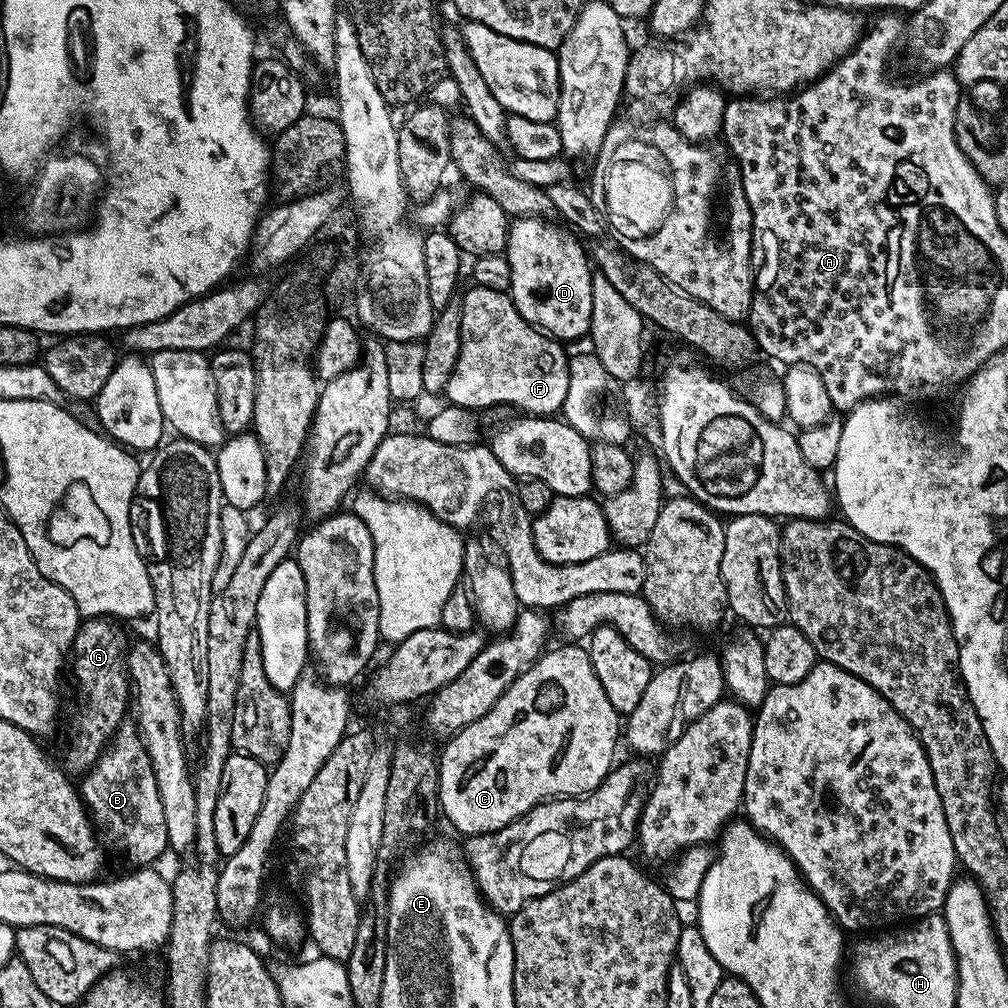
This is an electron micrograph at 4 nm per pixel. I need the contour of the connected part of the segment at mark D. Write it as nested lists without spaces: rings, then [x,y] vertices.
[[[522,216],[509,223],[506,255],[510,262],[510,295],[518,314],[522,314],[526,322],[561,342],[569,342],[579,336],[584,338],[589,335],[594,268],[589,253],[586,250],[584,252],[575,240],[577,237],[567,227],[559,228],[556,224],[548,223],[552,222],[539,216]]]

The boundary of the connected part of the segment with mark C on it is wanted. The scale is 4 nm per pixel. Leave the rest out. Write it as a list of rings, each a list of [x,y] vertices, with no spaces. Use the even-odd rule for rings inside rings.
[[[576,642],[561,645],[545,651],[527,668],[498,698],[490,714],[478,718],[443,745],[444,753],[438,756],[438,808],[443,819],[445,816],[465,837],[505,828],[546,800],[587,796],[612,771],[617,759],[616,739],[622,736],[621,713],[610,706],[610,698],[606,698],[594,666],[590,666],[587,647]]]

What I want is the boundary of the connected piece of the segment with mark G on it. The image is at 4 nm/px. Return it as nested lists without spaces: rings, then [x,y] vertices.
[[[94,616],[81,623],[72,640],[70,668],[72,664],[76,688],[80,691],[80,709],[68,732],[68,745],[64,748],[64,760],[62,759],[62,767],[69,774],[91,772],[112,737],[125,723],[124,711],[127,708],[129,711],[130,708],[130,681],[126,667],[124,632],[119,626],[121,627],[115,619]]]

